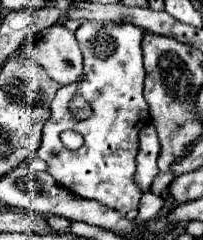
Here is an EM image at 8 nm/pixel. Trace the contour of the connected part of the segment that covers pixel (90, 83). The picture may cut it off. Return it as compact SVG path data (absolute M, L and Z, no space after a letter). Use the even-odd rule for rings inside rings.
M85 20L77 28L75 37L83 52L83 64L85 64L83 80L79 84L63 86L55 94L55 98L51 102L51 118L43 126L43 142L39 148L39 158L47 162L47 172L57 180L57 184L65 186L69 192L73 192L81 198L89 198L89 200L107 204L107 206L119 210L121 214L135 210L141 200L141 192L139 192L139 188L135 188L133 174L135 174L135 152L139 150L139 130L149 122L149 108L143 98L143 78L145 78L143 56L141 56L143 34L145 32L141 28L135 28L132 24L117 24L111 21ZM75 96L83 96L89 102L89 106L93 110L89 118L85 118L85 120L73 118L73 114L69 110L69 102ZM63 130L79 132L81 136L85 136L85 144L79 150L65 148L61 144L59 136L55 136L55 134L61 134Z

